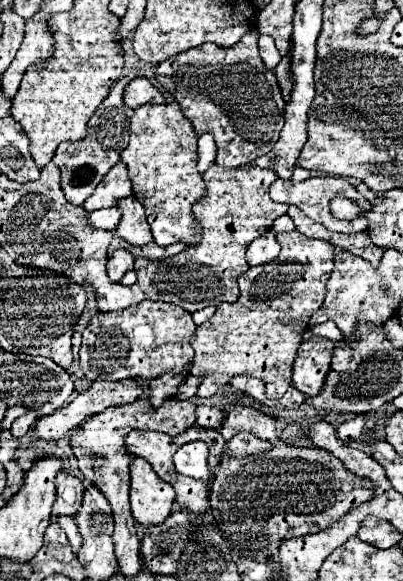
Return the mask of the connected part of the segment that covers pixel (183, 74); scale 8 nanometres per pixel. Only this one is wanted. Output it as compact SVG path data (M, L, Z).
M253 30L245 34L241 42L235 44L235 48L219 48L217 44L201 44L199 48L189 48L173 58L163 60L153 70L157 82L163 88L167 88L167 92L175 98L185 118L193 124L197 138L205 132L213 134L217 150L219 150L217 164L221 164L223 168L247 166L257 156L267 154L277 142L277 136L283 128L285 102L281 98L281 90L279 90L273 70L269 70L259 56L257 38L259 38L259 32Z

